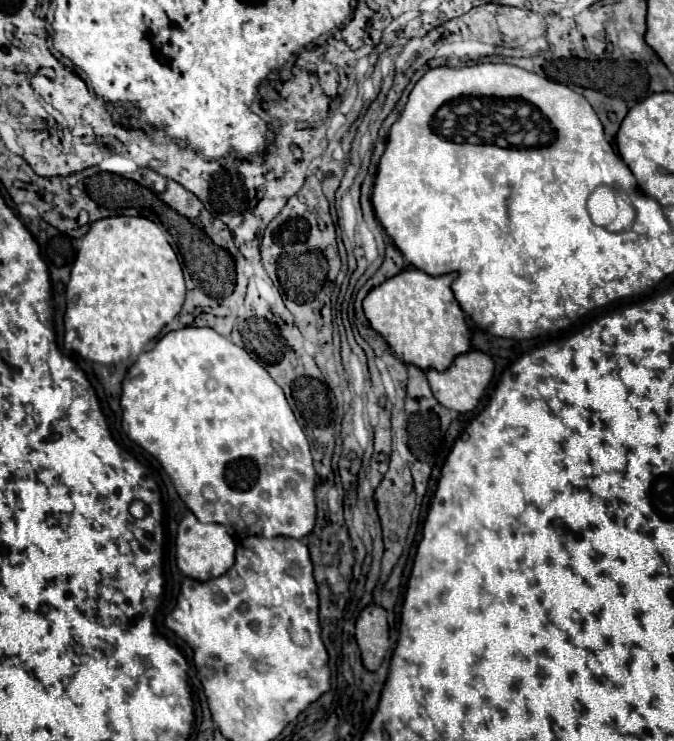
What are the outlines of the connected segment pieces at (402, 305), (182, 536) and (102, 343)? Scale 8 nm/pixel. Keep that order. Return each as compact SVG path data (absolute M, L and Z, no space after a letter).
M416 268L402 270L364 298L364 314L370 326L386 338L392 352L402 362L422 370L446 370L456 356L466 354L472 348L470 328L450 290L448 276L430 276Z
M188 512L182 518L178 526L178 536L176 536L176 564L184 576L198 582L218 578L234 566L234 552L236 552L236 542L232 540L232 536L226 532L224 526L202 524L196 520L192 512Z
M104 218L90 224L88 234L76 252L70 282L66 286L66 314L64 314L64 346L78 352L84 360L96 364L118 364L144 348L162 332L162 328L176 318L184 304L186 285L182 266L172 246L166 242L161 225L148 218Z

